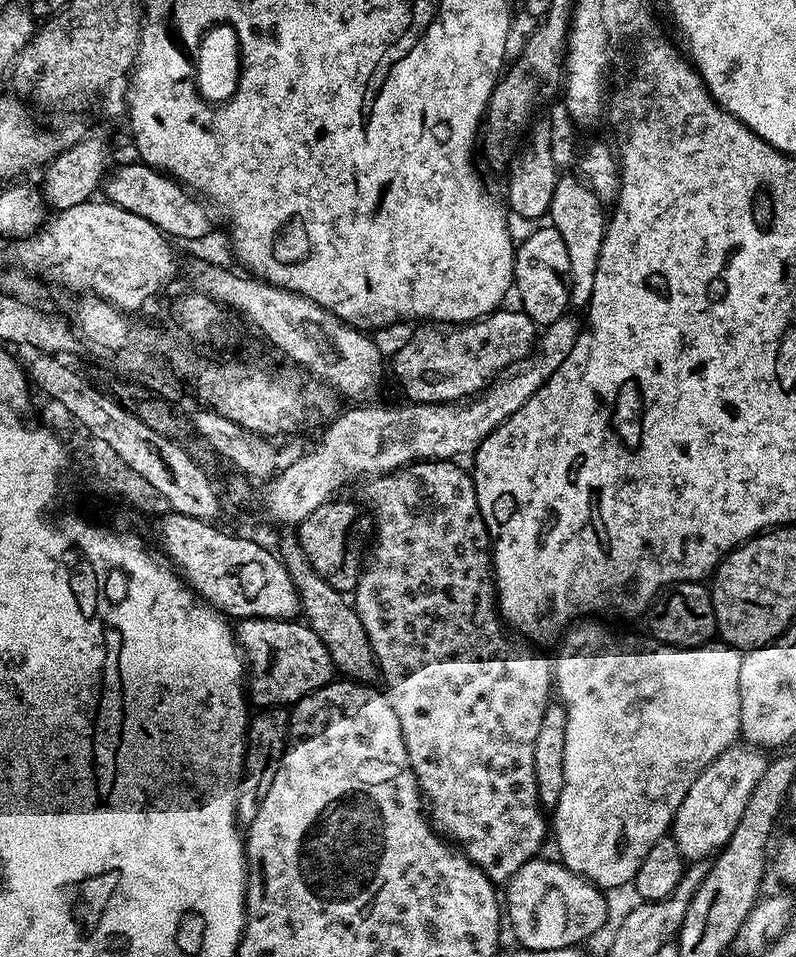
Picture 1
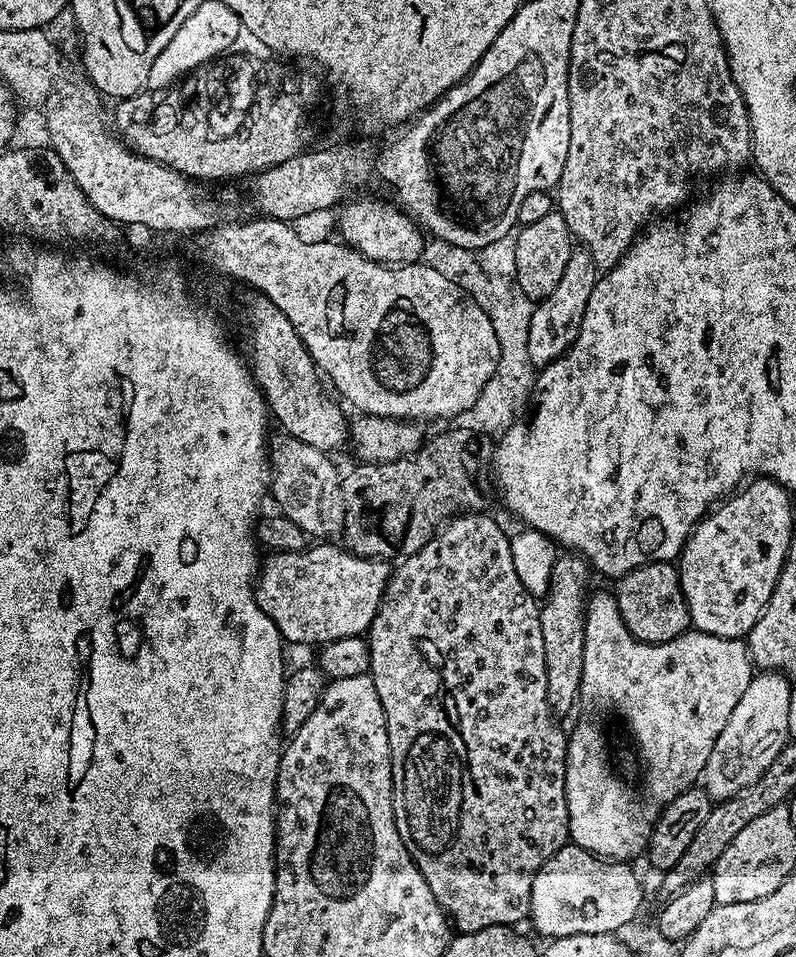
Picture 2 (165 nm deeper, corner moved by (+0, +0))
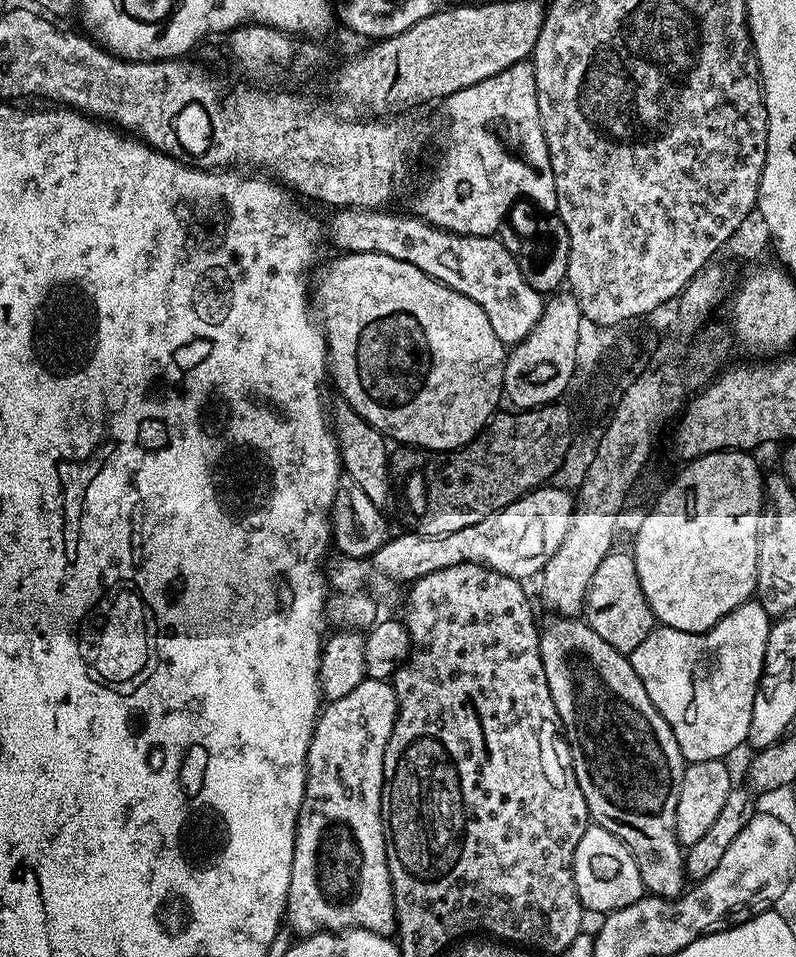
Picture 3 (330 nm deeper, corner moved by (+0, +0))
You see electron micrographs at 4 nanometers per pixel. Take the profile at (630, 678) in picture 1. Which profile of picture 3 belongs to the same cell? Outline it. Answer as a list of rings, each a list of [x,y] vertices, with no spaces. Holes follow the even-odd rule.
[[[749,602],[738,606],[730,614],[726,614],[714,627],[705,632],[683,632],[682,630],[657,626],[653,628],[652,632],[646,638],[646,642],[642,642],[642,646],[638,646],[630,654],[630,659],[634,666],[634,674],[638,674],[638,678],[642,678],[642,686],[646,686],[646,694],[650,694],[650,702],[654,702],[658,714],[662,714],[662,718],[666,718],[670,730],[678,742],[678,750],[683,754],[687,763],[693,764],[694,762],[706,762],[707,760],[724,760],[728,758],[728,755],[740,743],[743,745],[747,741],[748,731],[750,730],[750,714],[754,710],[754,694],[758,690],[760,675],[764,673],[766,642],[768,641],[768,635],[772,626],[773,621],[766,614],[764,607],[759,602]]]

